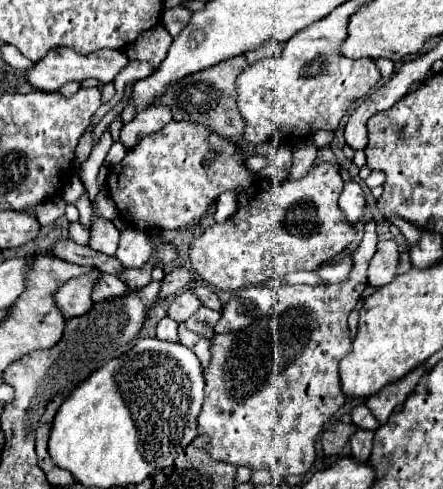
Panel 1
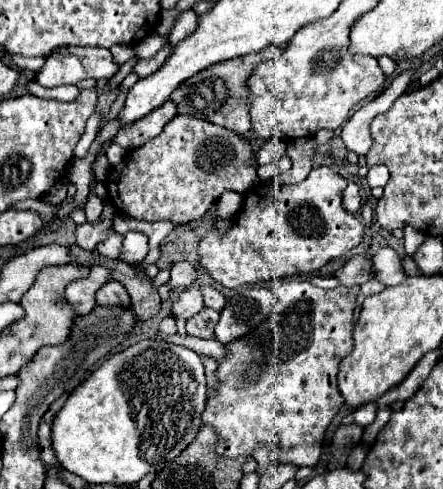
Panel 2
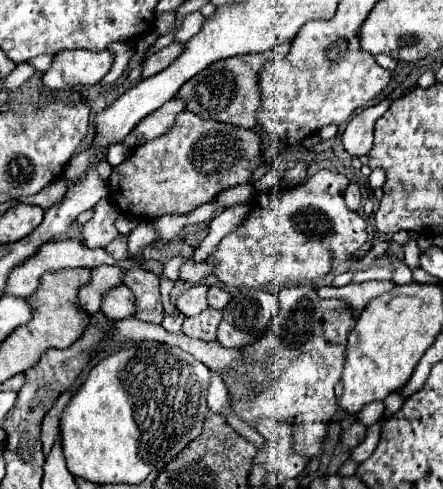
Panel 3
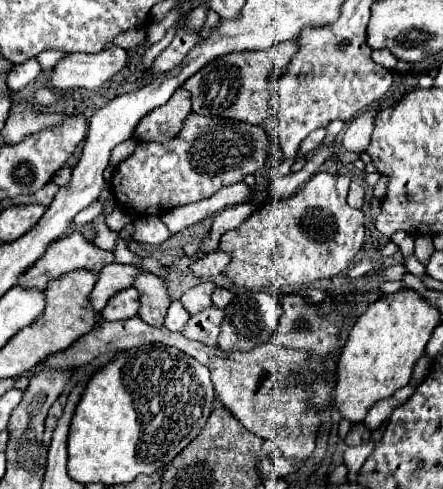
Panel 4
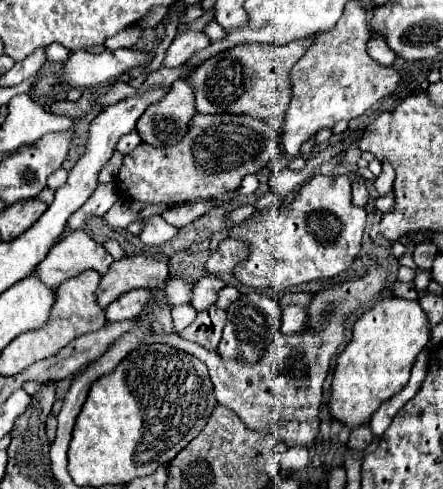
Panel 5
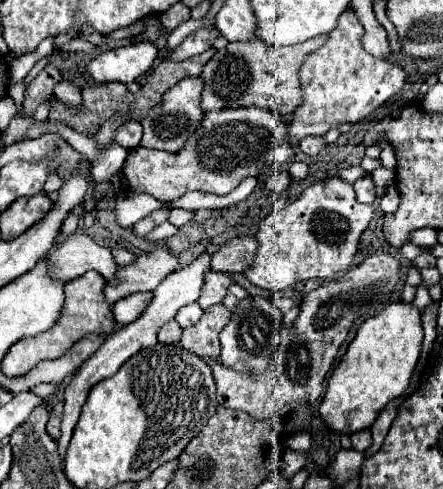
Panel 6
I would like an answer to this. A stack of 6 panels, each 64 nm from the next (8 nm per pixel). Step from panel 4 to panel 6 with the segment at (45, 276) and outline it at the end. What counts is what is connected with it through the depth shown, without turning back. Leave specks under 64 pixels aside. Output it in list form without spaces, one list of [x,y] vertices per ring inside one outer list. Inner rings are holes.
[[[74,234],[62,244],[54,246],[48,254],[46,266],[48,276],[60,282],[78,278],[88,270],[96,270],[106,280],[112,280],[112,274],[116,272],[116,262],[110,248],[96,244],[86,234]]]

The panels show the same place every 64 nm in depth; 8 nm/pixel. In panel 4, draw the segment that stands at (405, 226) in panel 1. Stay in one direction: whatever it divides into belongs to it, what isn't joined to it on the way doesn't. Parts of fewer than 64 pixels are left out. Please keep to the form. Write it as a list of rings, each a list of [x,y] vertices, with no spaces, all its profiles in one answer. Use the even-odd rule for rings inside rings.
[[[410,254],[410,256],[406,256],[406,262],[404,262],[404,266],[408,268],[408,272],[410,272],[410,274],[414,274],[414,276],[418,276],[418,278],[422,278],[422,276],[426,274],[426,270],[424,270],[424,266],[420,264],[420,260],[416,258],[416,254]]]

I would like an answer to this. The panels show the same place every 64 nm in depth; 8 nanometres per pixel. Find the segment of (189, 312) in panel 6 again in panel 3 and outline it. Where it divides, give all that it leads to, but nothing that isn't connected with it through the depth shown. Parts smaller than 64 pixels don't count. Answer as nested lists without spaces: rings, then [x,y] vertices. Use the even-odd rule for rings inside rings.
[[[166,314],[164,320],[162,320],[162,326],[168,330],[168,332],[180,332],[182,330],[182,322],[184,322],[184,316],[180,314]]]

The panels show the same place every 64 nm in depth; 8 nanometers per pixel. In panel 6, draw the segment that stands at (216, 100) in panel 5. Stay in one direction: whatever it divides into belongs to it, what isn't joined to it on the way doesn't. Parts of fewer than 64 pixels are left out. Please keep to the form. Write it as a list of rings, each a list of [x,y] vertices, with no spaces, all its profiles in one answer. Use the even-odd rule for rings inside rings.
[[[316,36],[294,46],[270,46],[262,40],[230,42],[224,50],[218,50],[204,66],[200,78],[204,82],[200,106],[204,112],[224,108],[266,108],[278,114],[282,120],[300,104],[300,84],[296,72],[304,62],[304,56],[324,44],[326,36]]]

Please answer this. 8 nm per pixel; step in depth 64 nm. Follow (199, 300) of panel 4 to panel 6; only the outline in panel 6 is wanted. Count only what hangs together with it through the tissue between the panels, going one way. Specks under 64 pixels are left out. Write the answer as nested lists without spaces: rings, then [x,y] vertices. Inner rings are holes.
[[[208,272],[204,276],[204,284],[202,284],[202,292],[200,298],[196,300],[200,304],[202,310],[210,308],[212,304],[222,302],[222,298],[226,296],[226,288],[232,284],[230,274],[222,274],[222,272]]]

